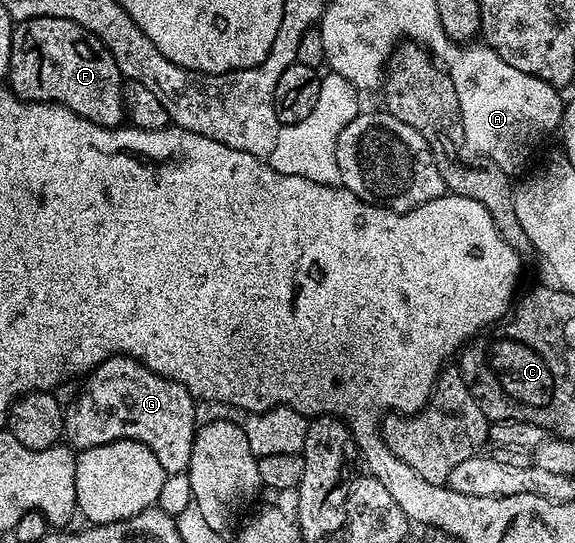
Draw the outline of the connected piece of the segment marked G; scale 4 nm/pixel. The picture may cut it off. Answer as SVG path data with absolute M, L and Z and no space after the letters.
M121 355L102 361L84 382L84 389L62 416L62 436L73 449L137 440L154 452L166 473L187 473L198 429L198 404L186 386L150 371L133 356Z

